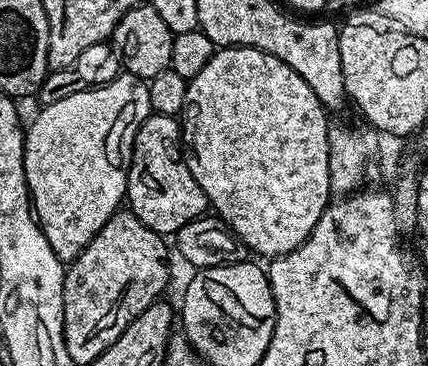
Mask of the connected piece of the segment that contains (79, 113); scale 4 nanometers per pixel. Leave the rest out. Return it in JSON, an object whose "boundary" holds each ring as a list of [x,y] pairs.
{"boundary":[[[124,72],[112,79],[107,85],[96,85],[94,88],[77,91],[75,94],[69,95],[68,98],[57,100],[57,103],[42,106],[37,117],[26,126],[25,179],[31,192],[31,207],[35,210],[35,217],[39,220],[39,226],[43,229],[45,239],[49,239],[49,247],[53,247],[53,251],[59,256],[60,261],[64,263],[75,261],[77,255],[81,255],[81,251],[85,251],[85,247],[91,242],[93,235],[97,235],[97,231],[101,231],[101,227],[105,227],[105,223],[109,223],[109,219],[114,213],[120,212],[127,195],[127,172],[131,166],[135,136],[141,123],[145,123],[145,119],[151,114],[147,81],[144,78]]]}

